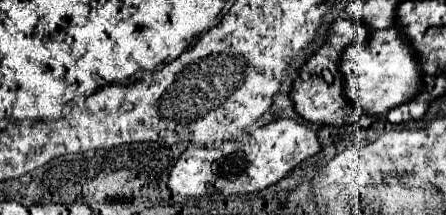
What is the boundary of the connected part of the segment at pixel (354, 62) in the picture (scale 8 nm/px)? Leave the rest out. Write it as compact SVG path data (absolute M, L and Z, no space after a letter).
M397 28L373 30L369 40L347 46L339 58L339 70L343 74L345 98L371 116L387 114L391 108L411 100L421 88L419 60Z

